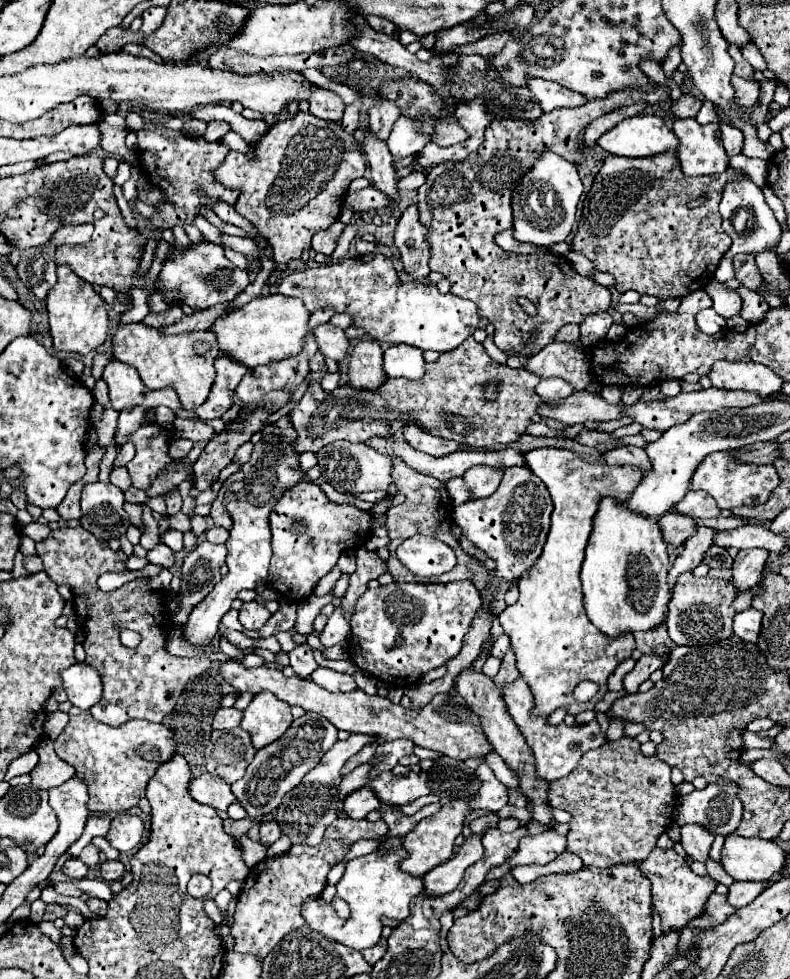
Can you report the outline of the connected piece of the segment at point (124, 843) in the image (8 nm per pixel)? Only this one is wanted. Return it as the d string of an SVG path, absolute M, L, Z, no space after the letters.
M119 813L113 821L111 821L111 829L107 833L107 841L113 849L117 851L131 851L141 843L143 837L143 821L137 815L129 815L129 813Z

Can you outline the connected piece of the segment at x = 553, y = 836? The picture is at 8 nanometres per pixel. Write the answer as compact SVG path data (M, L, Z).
M547 829L539 835L525 835L519 841L519 847L515 855L509 857L507 867L517 867L517 865L545 865L553 861L559 853L563 853L567 847L565 837L559 835L555 829Z

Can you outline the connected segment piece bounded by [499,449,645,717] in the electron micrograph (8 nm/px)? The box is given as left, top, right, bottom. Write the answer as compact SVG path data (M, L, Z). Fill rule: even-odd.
M535 449L525 453L527 465L529 469L545 483L551 499L553 499L553 513L551 513L551 531L547 535L547 543L543 547L541 557L537 559L537 563L525 571L517 585L519 585L519 601L511 607L507 607L501 615L499 621L505 629L505 633L511 639L511 645L515 649L517 655L517 669L521 673L521 677L527 681L527 685L531 687L531 693L535 695L535 715L551 715L557 707L567 707L571 715L577 715L585 709L593 709L597 701L603 699L603 695L607 693L607 677L613 673L613 669L623 663L625 659L631 657L633 649L635 649L635 639L631 633L623 635L623 637L615 637L609 639L605 637L585 615L585 607L583 607L583 593L581 593L581 581L579 581L579 571L581 571L581 563L585 557L585 547L593 529L593 519L599 507L599 501L603 497L613 497L617 503L625 503L629 501L631 493L635 491L635 487L639 485L639 481L643 481L645 473L639 467L609 467L609 465L599 465L599 463L589 463L583 461L581 457L577 457L571 451L565 449ZM581 681L593 681L599 685L597 695L593 697L595 701L587 701L587 703L577 703L573 697L573 689L577 687L577 683Z

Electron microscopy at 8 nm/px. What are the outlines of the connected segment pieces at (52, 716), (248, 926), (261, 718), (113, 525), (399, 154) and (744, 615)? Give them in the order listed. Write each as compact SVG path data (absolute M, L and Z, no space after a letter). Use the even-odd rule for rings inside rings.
M61 711L49 713L49 715L47 715L47 721L45 721L45 735L47 735L51 741L55 741L63 729L65 729L67 723L69 723L69 715L67 715L67 713L61 713Z
M335 819L325 833L325 841L317 847L309 845L293 845L285 855L265 859L251 869L245 879L243 891L239 895L239 903L233 915L233 939L237 953L251 953L257 959L265 959L271 949L293 929L305 925L301 917L301 905L317 899L327 885L327 873L333 865L345 859L349 847L359 839L377 839L387 835L385 821L355 821L355 819Z
M259 693L253 697L243 713L241 727L251 735L253 747L261 749L277 741L291 725L291 707L271 693Z
M113 483L85 485L81 493L81 527L103 541L119 539L131 525L123 501L123 491Z
M407 117L397 119L387 139L387 147L393 159L405 159L405 157L417 155L427 145L427 137L421 131L415 133L417 129L419 129L417 121L407 121Z
M747 609L747 611L741 611L733 617L733 629L735 629L735 635L743 641L749 641L749 643L755 643L757 637L759 637L759 629L761 629L761 619L763 619L763 613L757 611L757 609Z

